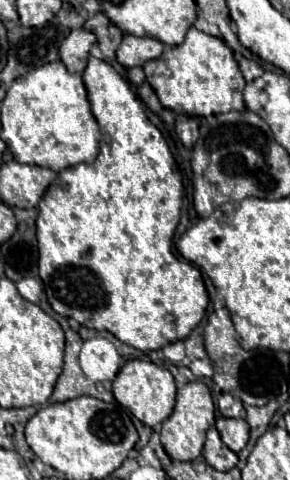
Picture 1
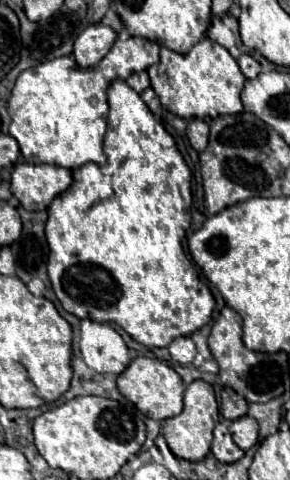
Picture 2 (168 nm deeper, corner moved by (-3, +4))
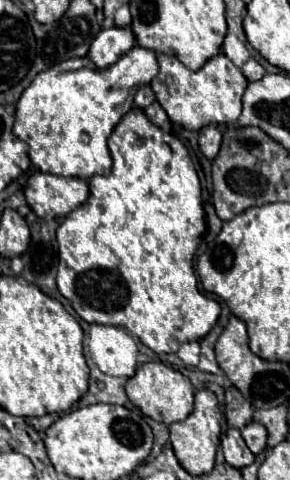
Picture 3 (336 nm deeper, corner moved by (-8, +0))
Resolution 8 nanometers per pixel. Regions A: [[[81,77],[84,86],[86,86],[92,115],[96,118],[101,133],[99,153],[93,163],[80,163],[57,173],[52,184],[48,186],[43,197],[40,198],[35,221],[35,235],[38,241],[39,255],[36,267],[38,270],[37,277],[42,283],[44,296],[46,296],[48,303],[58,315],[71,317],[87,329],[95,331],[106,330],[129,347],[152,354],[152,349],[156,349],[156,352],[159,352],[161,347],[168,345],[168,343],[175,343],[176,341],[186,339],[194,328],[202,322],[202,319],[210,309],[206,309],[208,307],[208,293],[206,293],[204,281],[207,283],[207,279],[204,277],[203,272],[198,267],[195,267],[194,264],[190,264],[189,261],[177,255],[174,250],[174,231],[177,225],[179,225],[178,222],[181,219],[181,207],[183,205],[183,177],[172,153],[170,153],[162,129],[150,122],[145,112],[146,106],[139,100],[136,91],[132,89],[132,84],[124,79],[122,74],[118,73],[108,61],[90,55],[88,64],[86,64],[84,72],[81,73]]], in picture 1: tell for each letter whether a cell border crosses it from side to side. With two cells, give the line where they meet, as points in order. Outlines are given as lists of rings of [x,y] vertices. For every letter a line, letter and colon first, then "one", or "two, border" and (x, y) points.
A: one

